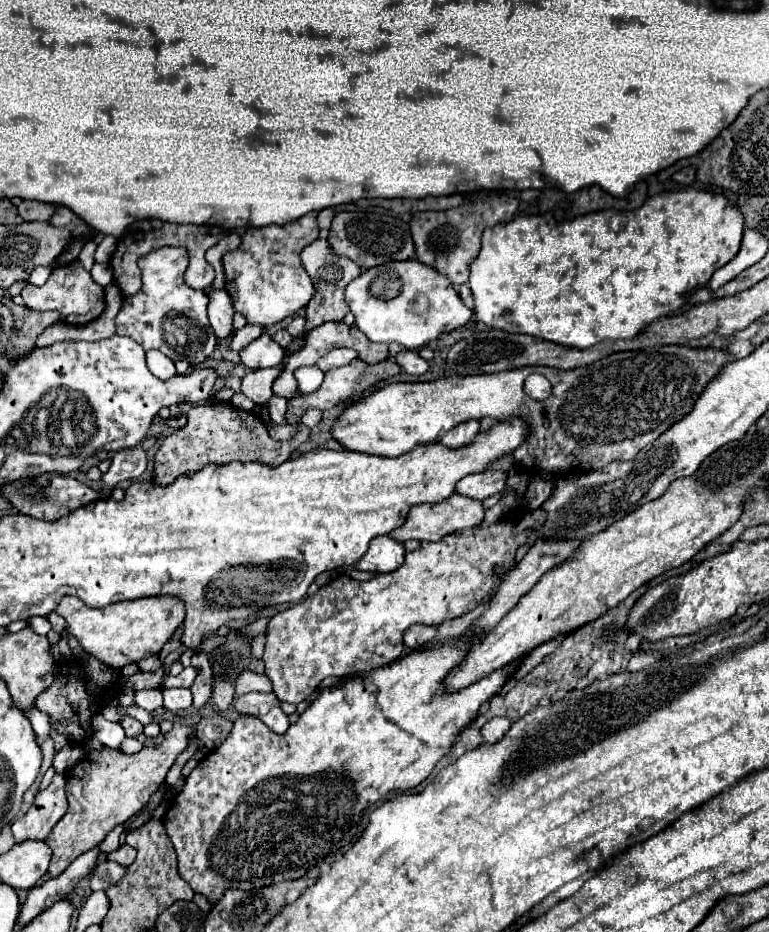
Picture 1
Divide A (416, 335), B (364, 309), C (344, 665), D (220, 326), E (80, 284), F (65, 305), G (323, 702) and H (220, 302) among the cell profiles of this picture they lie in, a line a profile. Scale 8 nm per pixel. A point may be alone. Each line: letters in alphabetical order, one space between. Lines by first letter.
A B
C
D H
E F
G

